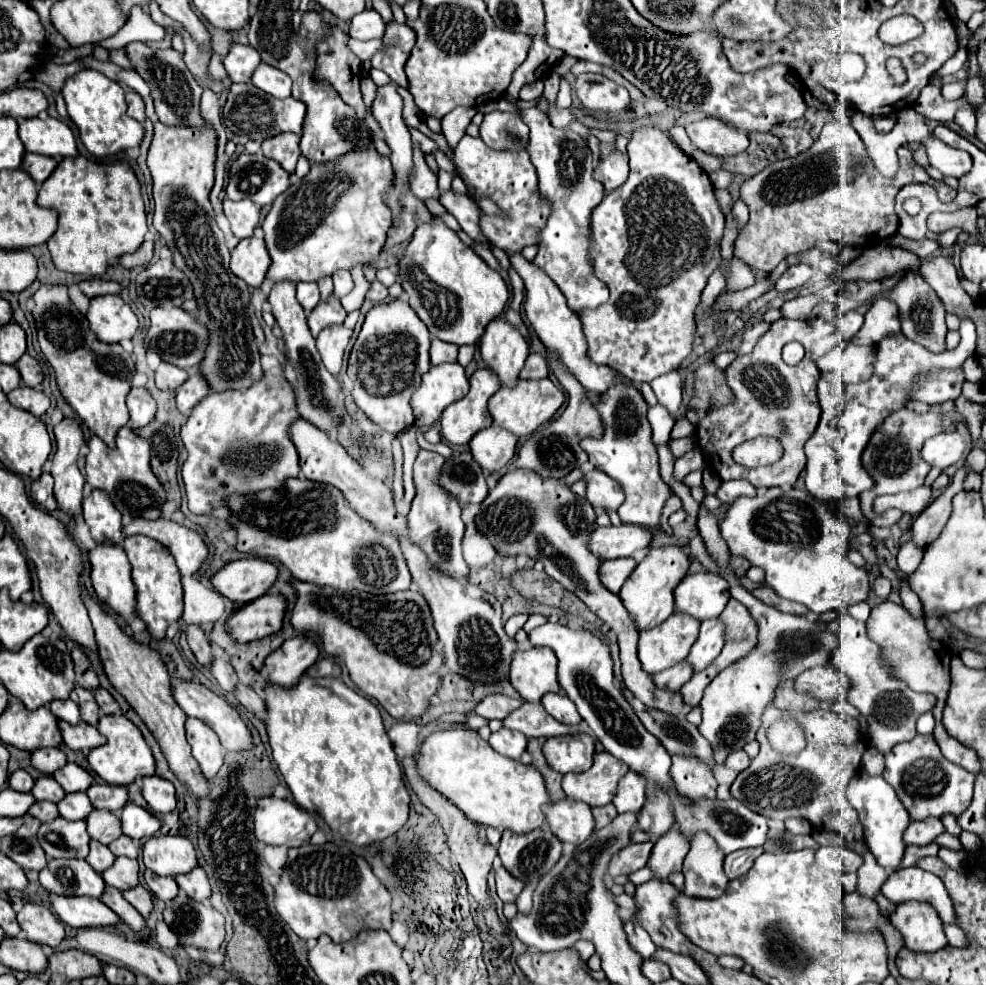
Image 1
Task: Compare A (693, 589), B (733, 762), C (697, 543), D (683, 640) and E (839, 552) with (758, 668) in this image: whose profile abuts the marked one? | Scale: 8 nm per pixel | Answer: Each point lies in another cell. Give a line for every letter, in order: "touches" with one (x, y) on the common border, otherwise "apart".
A: touches (728, 584)
B: touches (731, 752)
C: touches (709, 554)
D: apart
E: touches (724, 540)

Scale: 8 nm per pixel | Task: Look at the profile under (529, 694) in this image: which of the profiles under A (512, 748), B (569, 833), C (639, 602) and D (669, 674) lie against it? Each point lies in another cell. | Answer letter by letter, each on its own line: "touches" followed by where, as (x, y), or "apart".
A: apart
B: apart
C: apart
D: apart

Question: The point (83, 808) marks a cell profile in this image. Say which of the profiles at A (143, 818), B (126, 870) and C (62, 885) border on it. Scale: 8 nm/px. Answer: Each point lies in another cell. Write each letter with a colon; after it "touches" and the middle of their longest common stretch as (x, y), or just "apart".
A: apart
B: apart
C: apart

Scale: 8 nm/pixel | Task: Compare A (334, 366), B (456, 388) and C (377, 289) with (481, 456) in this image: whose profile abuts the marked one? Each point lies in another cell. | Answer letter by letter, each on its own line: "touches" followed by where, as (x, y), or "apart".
A: apart
B: apart
C: apart

